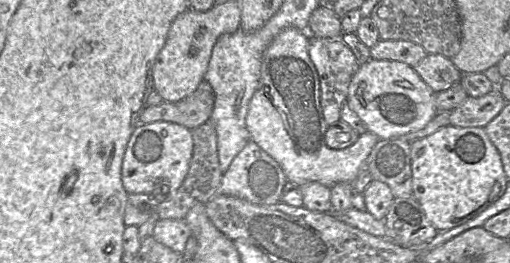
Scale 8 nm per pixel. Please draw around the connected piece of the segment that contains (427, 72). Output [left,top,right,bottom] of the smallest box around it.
[413,54,462,93]

